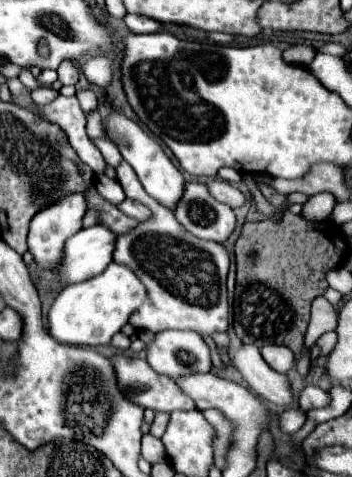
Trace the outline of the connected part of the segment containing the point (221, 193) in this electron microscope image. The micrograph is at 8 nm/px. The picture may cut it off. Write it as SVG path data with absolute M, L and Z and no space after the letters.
M213 179L213 181L205 181L205 187L209 189L211 197L215 197L219 203L225 203L229 207L241 207L245 203L245 195L235 189L231 183L223 181L223 179Z

